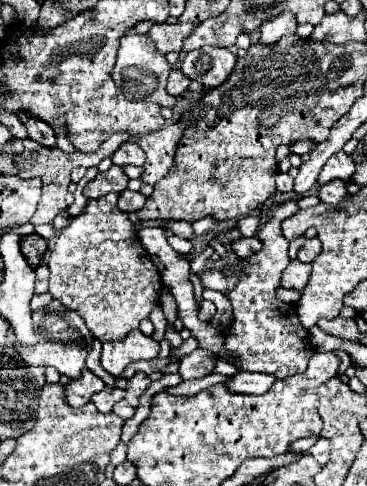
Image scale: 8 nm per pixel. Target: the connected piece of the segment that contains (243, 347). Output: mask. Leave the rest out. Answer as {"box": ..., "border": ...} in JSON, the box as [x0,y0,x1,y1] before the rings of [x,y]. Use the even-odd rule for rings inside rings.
{"box":[224,198,314,380],"border":[[[296,198],[274,208],[272,216],[262,224],[258,238],[262,242],[262,250],[238,260],[234,266],[224,268],[224,276],[232,276],[242,272],[244,278],[238,284],[224,292],[224,296],[232,304],[232,322],[224,332],[224,348],[228,356],[224,360],[232,362],[238,370],[246,372],[264,372],[272,374],[278,380],[300,374],[306,370],[310,356],[314,354],[312,346],[308,346],[308,330],[300,326],[300,318],[296,318],[296,306],[282,302],[276,296],[280,288],[280,274],[288,266],[288,240],[282,236],[280,224],[298,212]]]}

